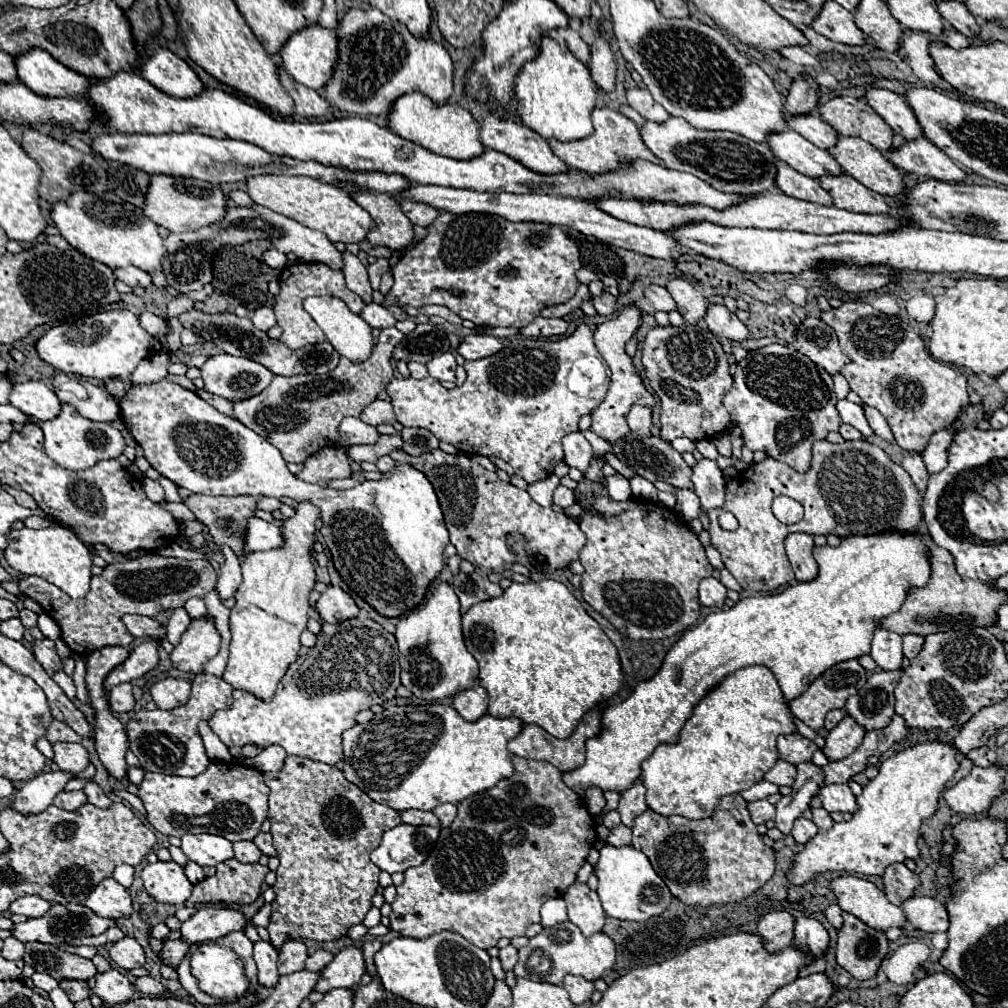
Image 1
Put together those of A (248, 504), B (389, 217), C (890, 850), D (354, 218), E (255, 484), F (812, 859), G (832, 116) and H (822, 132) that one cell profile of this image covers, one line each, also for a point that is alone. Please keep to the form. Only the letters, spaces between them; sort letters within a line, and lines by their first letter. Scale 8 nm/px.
A
B
C F
D
E
G
H

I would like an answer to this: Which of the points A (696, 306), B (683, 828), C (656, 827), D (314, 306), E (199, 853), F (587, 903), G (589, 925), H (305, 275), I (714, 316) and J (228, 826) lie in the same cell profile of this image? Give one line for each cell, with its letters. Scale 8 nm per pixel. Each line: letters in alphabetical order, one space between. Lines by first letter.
A
B C
D
E
F G
H
I
J

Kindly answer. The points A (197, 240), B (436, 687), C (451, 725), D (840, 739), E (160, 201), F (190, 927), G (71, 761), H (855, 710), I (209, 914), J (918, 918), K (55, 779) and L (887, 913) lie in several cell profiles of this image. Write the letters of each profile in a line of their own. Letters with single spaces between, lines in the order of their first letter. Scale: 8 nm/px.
A
B
C
D
E
F I
G
H
J
K
L

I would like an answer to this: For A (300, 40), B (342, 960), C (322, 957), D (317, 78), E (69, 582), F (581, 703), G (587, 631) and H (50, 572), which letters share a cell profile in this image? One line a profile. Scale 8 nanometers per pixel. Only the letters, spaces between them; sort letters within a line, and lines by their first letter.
A D
B
C
E H
F G

